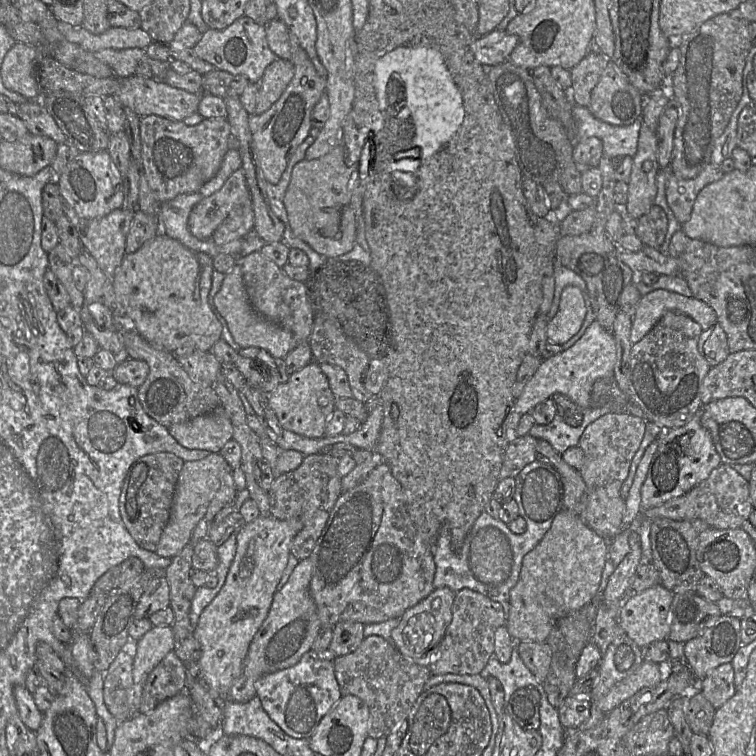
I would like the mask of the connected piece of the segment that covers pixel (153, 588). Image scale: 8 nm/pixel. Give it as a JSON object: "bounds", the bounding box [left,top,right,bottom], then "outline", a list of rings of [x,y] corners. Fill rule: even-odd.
{"bounds":[134,576,170,619],"outline":[[[165,576],[156,577],[150,581],[142,594],[134,619],[149,619],[149,617],[170,606],[170,588]]]}

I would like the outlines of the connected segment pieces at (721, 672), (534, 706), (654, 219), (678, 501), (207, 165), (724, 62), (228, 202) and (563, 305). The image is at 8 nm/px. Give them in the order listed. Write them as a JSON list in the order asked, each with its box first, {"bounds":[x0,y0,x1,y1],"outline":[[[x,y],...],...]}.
[{"bounds":[697,664,736,709],"outline":[[[721,664],[711,670],[702,680],[699,680],[697,690],[715,709],[721,707],[736,692],[732,664]]]},{"bounds":[506,687,541,731],"outline":[[[535,687],[514,692],[506,705],[506,713],[525,731],[539,731],[541,695]]]},{"bounds":[635,205,667,249],"outline":[[[653,205],[646,214],[637,219],[635,235],[644,246],[660,249],[666,237],[667,227],[665,212],[661,207]]]},{"bounds":[641,463,752,530],"outline":[[[721,463],[710,473],[707,479],[685,494],[641,512],[650,520],[655,518],[668,518],[676,521],[700,519],[712,529],[731,530],[741,528],[752,512],[749,482],[731,465]]]},{"bounds":[140,115,238,204],"outline":[[[157,115],[140,118],[141,171],[161,204],[178,195],[199,192],[219,171],[227,151],[238,143],[224,118],[204,118],[194,126]]]},{"bounds":[667,8,751,179],"outline":[[[738,8],[730,13],[716,15],[694,31],[675,39],[680,59],[677,69],[667,77],[673,87],[673,99],[678,102],[678,121],[674,133],[670,171],[679,179],[693,179],[711,163],[711,155],[716,140],[723,134],[731,115],[742,96],[742,75],[746,58],[751,47],[750,23],[743,19]]]},{"bounds":[188,168,251,240],"outline":[[[242,168],[233,172],[223,186],[203,198],[190,212],[188,229],[200,240],[211,238],[214,231],[238,206],[251,199]]]},{"bounds":[547,286,587,345],"outline":[[[567,286],[560,296],[556,315],[547,323],[547,343],[563,345],[581,328],[587,309],[581,290]]]}]

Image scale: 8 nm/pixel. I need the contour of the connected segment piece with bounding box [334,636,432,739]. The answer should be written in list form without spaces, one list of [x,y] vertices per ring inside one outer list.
[[[380,636],[364,638],[360,646],[352,653],[334,659],[335,676],[342,695],[354,695],[363,700],[370,710],[369,736],[374,739],[387,737],[406,717],[414,703],[424,691],[426,682],[432,676],[429,667],[421,666],[404,655]]]

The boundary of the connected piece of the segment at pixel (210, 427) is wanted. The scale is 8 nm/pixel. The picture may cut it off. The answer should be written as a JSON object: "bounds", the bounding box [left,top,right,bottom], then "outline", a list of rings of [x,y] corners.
{"bounds":[166,406,233,453],"outline":[[[221,406],[211,413],[166,428],[183,447],[210,453],[219,453],[233,437],[232,423]]]}

